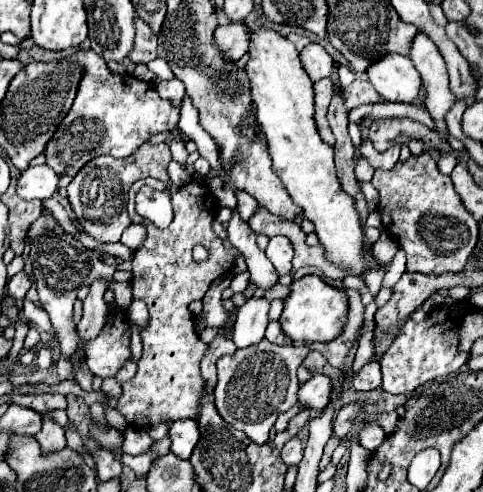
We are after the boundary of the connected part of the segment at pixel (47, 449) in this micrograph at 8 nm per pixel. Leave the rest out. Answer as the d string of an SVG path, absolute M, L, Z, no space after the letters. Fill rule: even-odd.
M44 418L42 430L40 430L40 434L36 434L36 440L40 442L40 450L42 450L44 456L60 452L66 446L66 438L64 438L62 426L58 426L56 422L52 422L48 418Z

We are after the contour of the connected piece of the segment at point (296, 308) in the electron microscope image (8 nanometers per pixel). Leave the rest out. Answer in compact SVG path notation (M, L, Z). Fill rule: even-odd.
M304 276L304 278L292 282L290 296L284 302L280 324L284 328L284 334L292 342L296 342L296 340L332 342L334 338L338 338L342 334L346 318L348 318L348 296L346 296L346 292L326 284L318 276Z

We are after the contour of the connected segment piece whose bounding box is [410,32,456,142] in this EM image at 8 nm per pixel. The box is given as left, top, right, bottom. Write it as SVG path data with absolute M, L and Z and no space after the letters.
M416 34L410 60L414 62L416 70L422 76L424 88L426 88L426 100L424 106L430 112L434 120L434 132L440 140L448 140L448 126L446 126L446 114L456 104L456 98L452 98L452 92L448 88L448 74L444 66L444 58L440 56L436 44L426 34Z

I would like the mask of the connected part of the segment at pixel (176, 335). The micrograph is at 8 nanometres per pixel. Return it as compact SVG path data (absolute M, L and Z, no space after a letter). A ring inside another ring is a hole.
M190 182L182 186L172 194L172 206L174 220L168 228L144 224L148 236L132 258L132 292L134 298L146 302L150 318L140 330L144 350L138 360L138 372L132 380L122 384L122 396L118 398L116 410L128 424L138 428L200 416L202 398L206 396L200 360L204 358L208 344L200 342L195 316L188 310L188 304L202 300L210 284L234 268L234 250L228 250L212 232L212 220L218 206L206 184ZM194 244L204 244L210 250L208 262L192 262Z

